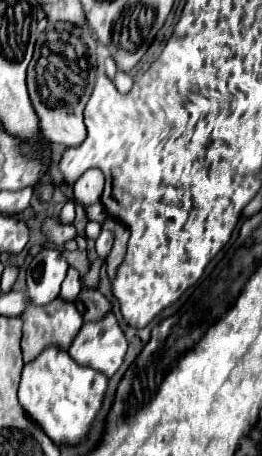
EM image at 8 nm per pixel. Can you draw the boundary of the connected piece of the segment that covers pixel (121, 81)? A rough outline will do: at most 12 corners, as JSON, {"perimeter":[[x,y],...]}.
{"perimeter":[[117,72],[113,82],[121,94],[133,86],[131,76]]}

